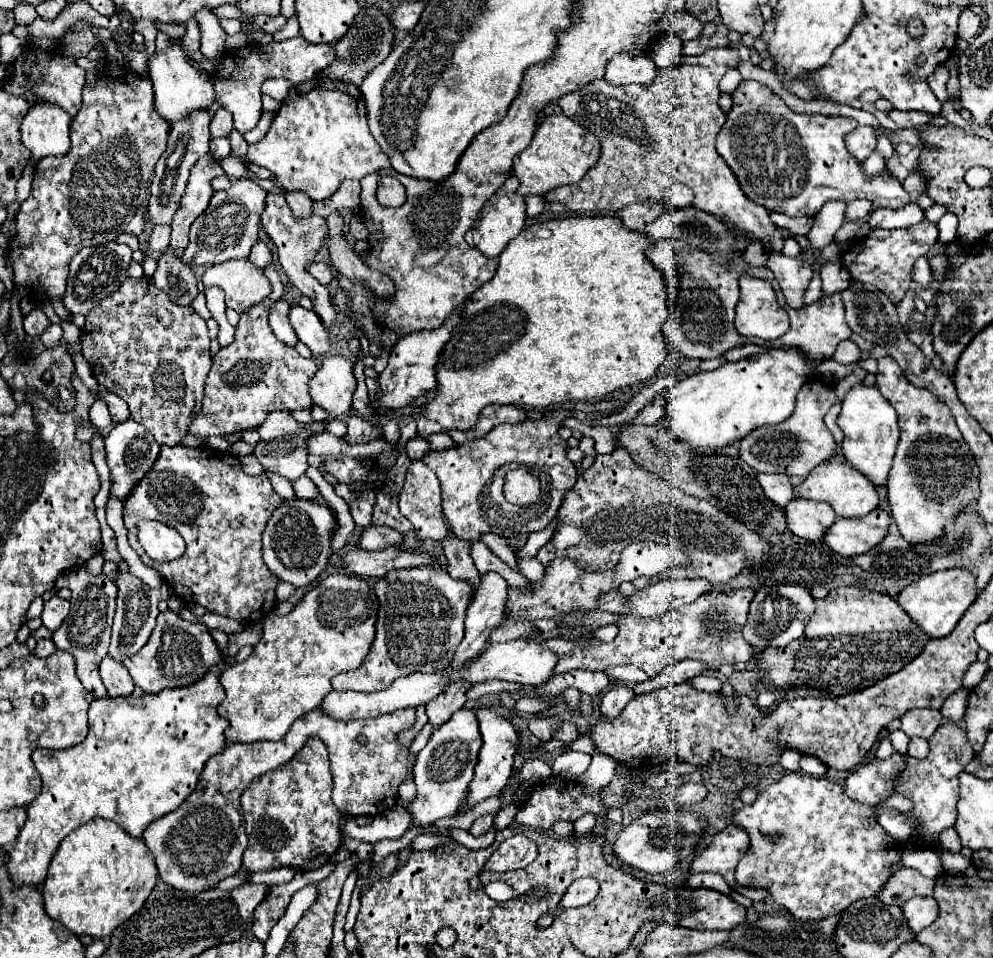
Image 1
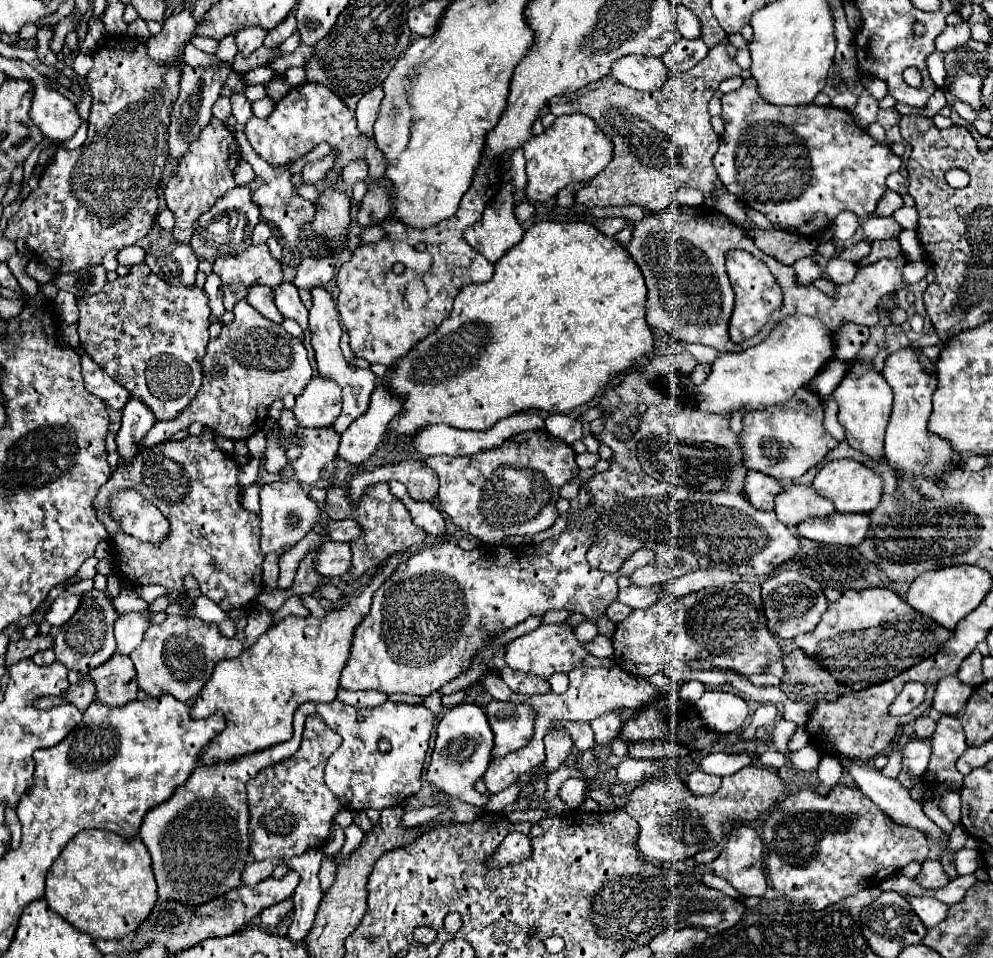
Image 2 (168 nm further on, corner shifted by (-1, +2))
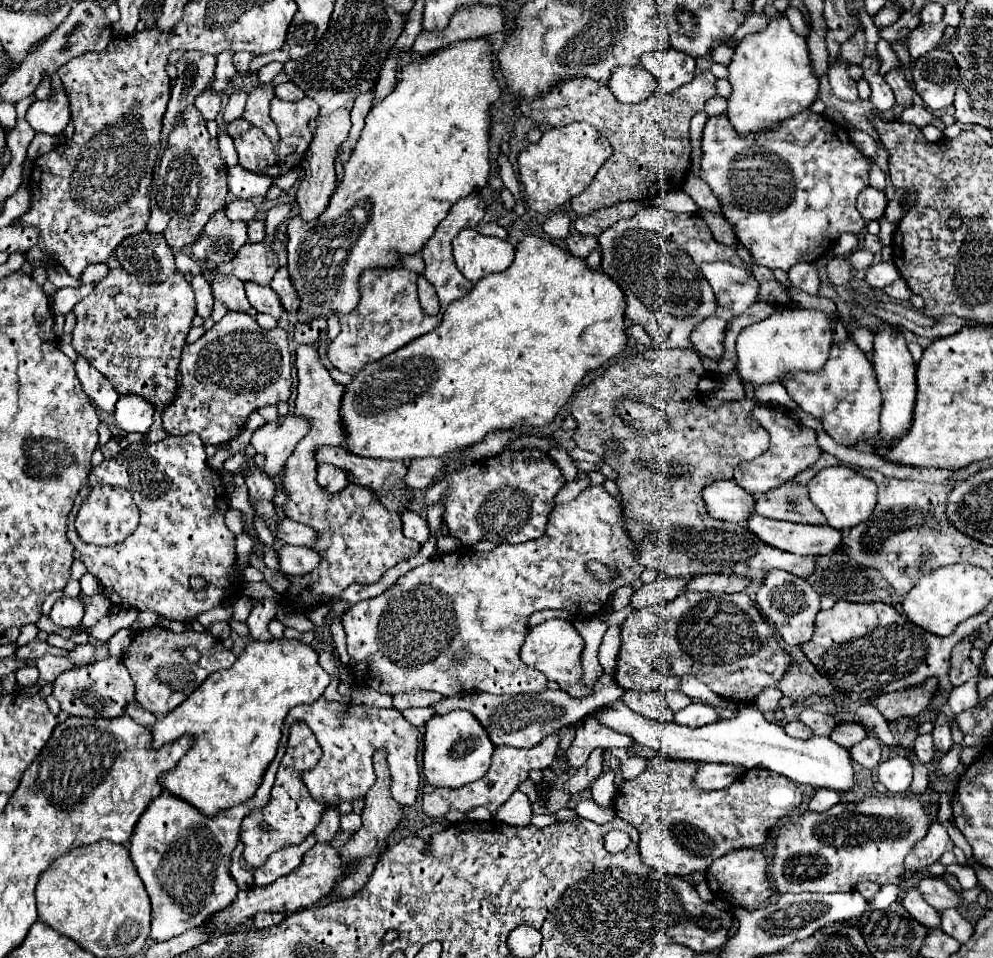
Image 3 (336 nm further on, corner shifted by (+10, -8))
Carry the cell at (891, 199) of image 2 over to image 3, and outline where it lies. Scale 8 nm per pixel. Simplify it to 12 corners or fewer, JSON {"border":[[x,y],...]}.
{"border":[[875,187],[857,197],[857,211],[865,221],[879,219],[887,197]]}

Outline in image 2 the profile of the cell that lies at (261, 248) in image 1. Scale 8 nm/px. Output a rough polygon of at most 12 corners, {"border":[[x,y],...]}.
{"border":[[266,223],[254,227],[252,245],[266,243],[270,227]]}

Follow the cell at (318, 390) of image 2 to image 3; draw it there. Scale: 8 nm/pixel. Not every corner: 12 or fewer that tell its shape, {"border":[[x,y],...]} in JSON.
{"border":[[285,415],[251,437],[265,457],[263,471],[279,477],[297,441],[305,417]]}

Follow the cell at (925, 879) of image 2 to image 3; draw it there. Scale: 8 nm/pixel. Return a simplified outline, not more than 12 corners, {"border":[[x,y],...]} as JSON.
{"border":[[939,877],[919,881],[921,895],[937,911],[957,909],[959,895]]}

